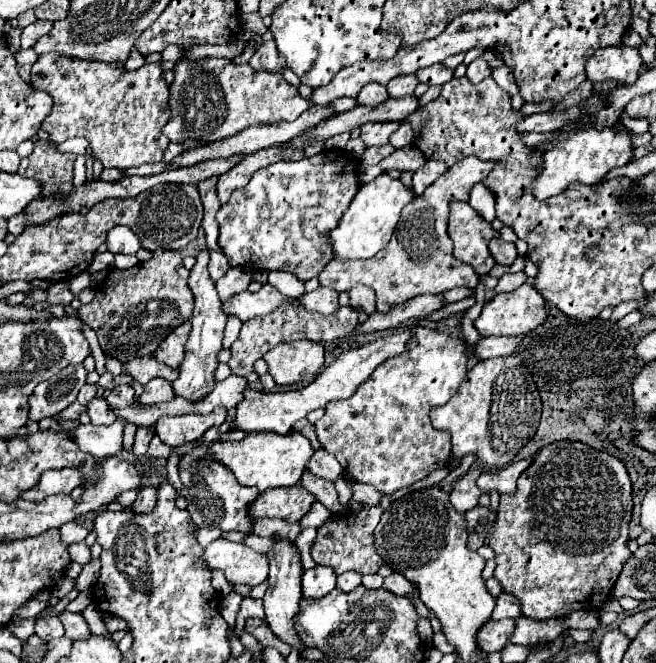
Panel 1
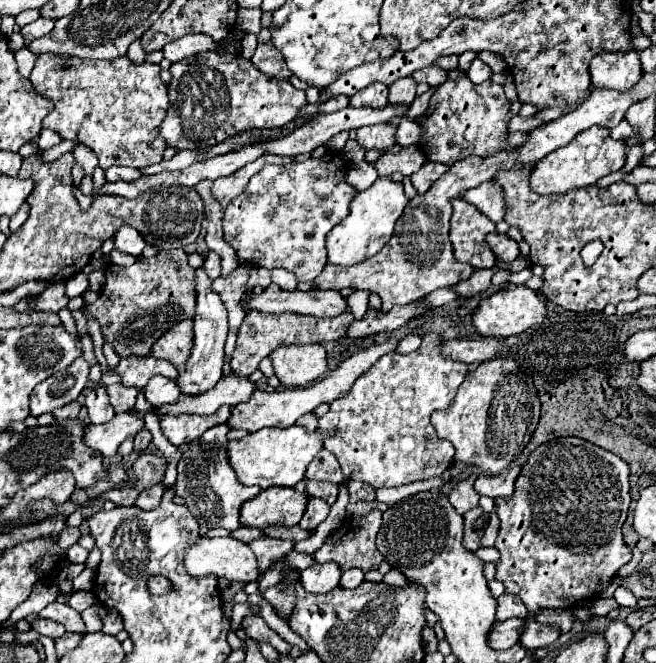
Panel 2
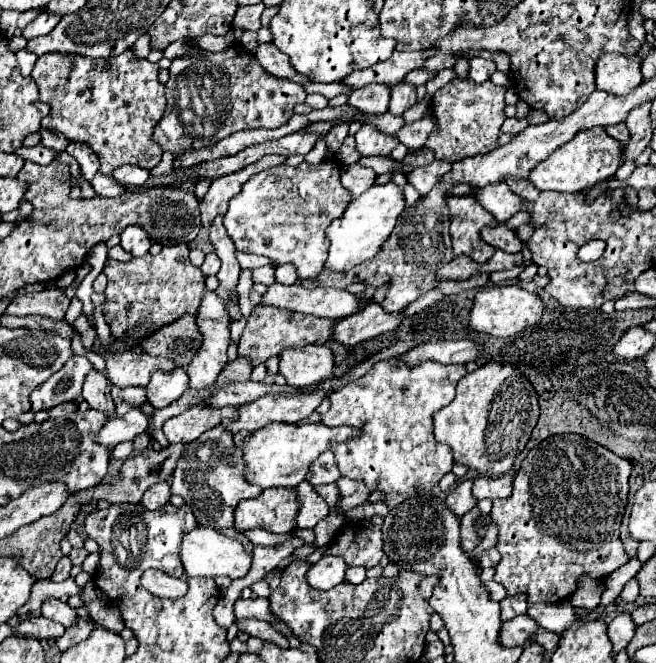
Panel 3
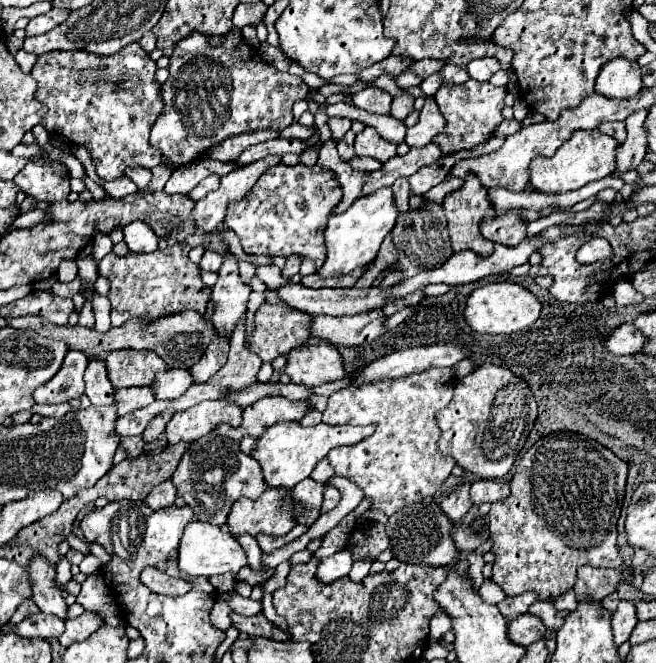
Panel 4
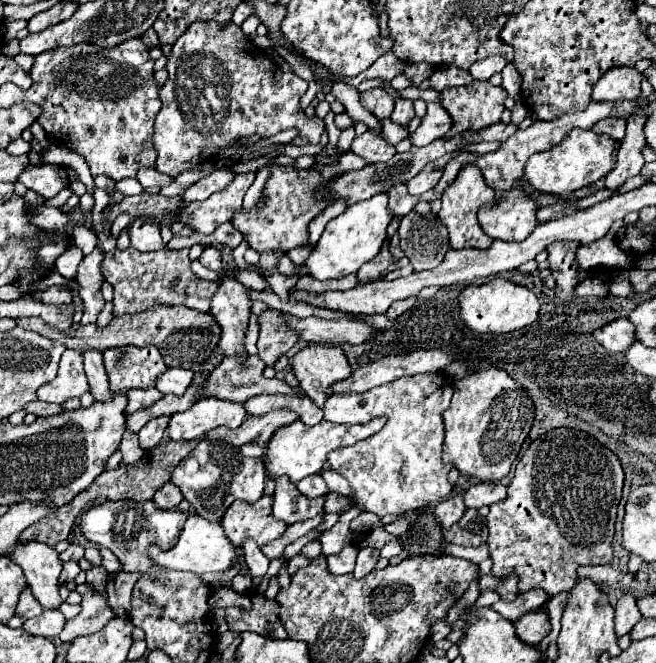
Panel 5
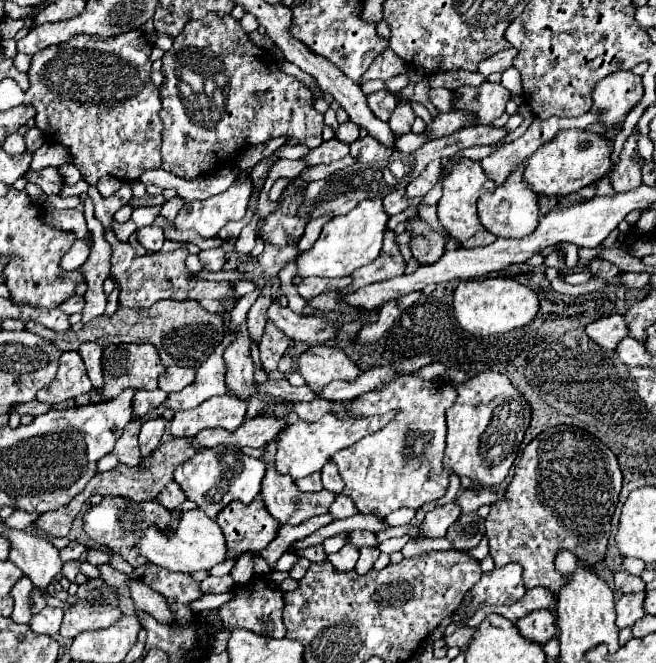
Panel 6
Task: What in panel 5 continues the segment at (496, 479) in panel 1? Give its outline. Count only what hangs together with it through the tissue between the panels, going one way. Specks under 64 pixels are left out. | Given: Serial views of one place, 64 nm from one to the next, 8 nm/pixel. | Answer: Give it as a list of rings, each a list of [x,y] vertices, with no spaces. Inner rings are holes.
[[[474,484],[464,492],[464,504],[466,508],[480,508],[490,506],[494,502],[500,502],[506,498],[506,486],[504,484]]]

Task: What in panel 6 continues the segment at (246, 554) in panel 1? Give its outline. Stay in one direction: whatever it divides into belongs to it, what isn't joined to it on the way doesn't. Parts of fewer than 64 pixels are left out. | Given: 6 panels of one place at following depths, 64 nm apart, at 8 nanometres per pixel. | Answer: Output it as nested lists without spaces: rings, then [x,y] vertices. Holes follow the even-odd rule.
[[[200,508],[180,512],[180,520],[176,528],[158,528],[150,524],[136,542],[136,550],[152,564],[162,566],[172,572],[194,572],[194,570],[210,570],[214,564],[224,562],[226,544],[220,526],[210,520]]]

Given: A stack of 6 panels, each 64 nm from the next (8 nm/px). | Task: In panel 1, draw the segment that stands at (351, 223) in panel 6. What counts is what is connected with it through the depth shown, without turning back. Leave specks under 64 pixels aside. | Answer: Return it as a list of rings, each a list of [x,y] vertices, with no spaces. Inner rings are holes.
[[[380,174],[368,184],[362,184],[350,208],[344,212],[340,224],[330,232],[330,244],[334,258],[338,260],[366,260],[378,254],[392,238],[394,228],[400,220],[400,212],[406,204],[410,204],[414,194],[400,182],[390,178],[388,174]]]

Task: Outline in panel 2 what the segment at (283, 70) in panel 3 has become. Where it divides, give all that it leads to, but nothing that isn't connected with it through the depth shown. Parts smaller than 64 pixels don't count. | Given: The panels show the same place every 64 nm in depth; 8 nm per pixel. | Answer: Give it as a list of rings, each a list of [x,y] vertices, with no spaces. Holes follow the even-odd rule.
[[[272,42],[266,44],[258,44],[252,62],[258,70],[262,70],[264,74],[270,74],[274,78],[282,78],[282,80],[290,80],[292,72],[286,68],[286,60],[284,56],[278,52],[278,48],[274,48]]]

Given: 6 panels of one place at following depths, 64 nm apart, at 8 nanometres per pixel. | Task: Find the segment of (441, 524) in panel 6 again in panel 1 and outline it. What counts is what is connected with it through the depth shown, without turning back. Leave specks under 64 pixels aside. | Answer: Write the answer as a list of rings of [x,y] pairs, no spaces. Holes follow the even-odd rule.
[[[470,470],[462,480],[458,480],[450,492],[450,502],[452,506],[464,514],[468,510],[472,510],[474,506],[478,506],[478,498],[480,498],[480,488],[476,486],[476,478],[480,476],[480,470]]]

